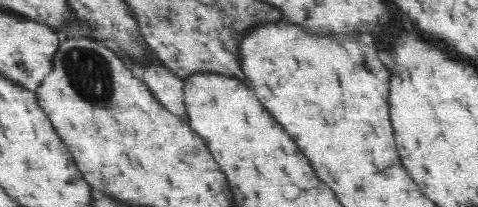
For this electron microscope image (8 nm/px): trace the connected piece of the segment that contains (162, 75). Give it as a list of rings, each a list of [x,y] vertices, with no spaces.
[[[164,64],[162,67],[138,67],[130,66],[136,74],[140,75],[144,82],[152,88],[154,96],[170,107],[170,111],[180,113],[184,111],[182,83]]]

